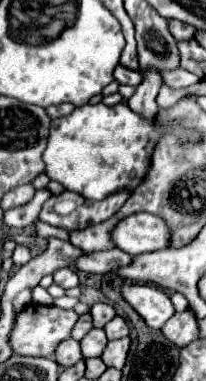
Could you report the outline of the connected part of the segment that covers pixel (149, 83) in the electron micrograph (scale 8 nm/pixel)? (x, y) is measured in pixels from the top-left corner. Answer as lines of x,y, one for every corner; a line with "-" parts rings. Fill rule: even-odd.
148,70
148,74
144,74
142,84
136,88
134,96
128,100
128,106
140,114
146,120
152,120
158,114
158,104
156,104
156,94
162,86
162,78
160,74
156,74
154,70

